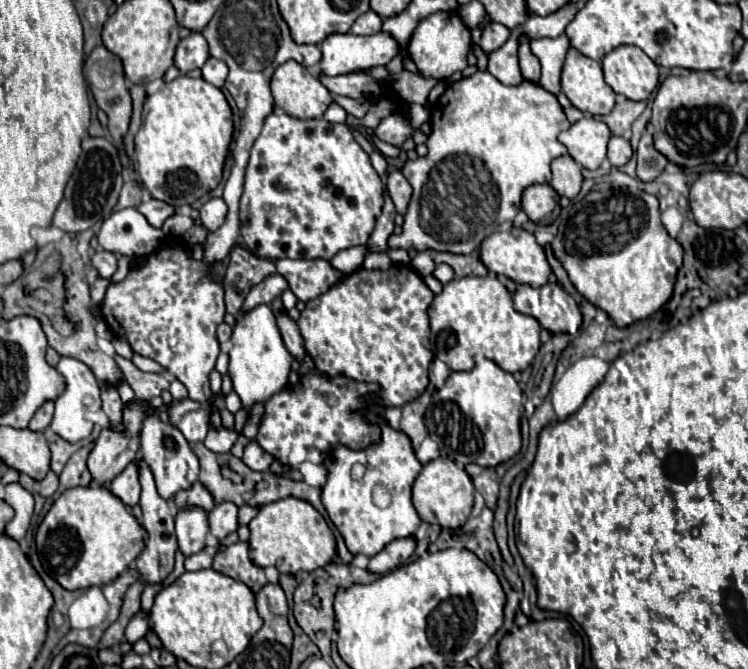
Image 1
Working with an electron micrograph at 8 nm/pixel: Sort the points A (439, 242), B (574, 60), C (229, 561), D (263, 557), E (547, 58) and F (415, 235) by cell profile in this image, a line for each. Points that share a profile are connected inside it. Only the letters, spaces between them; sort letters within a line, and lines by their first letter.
A F
B
C
D
E

